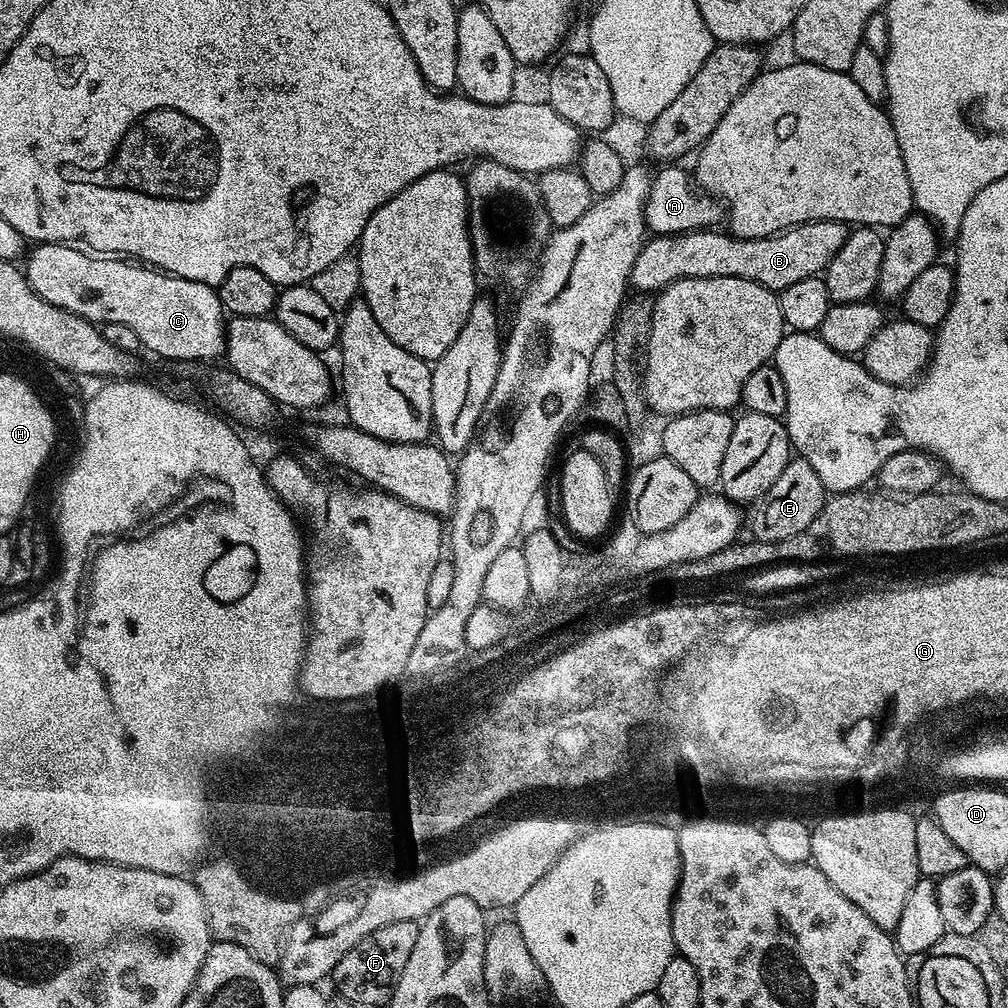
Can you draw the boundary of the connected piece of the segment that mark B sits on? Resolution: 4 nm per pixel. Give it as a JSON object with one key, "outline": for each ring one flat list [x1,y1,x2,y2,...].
{"outline":[[811,220,809,224,797,224,778,236,766,238,738,238,727,231,701,230,679,232,677,236,653,235,641,248,634,262,631,287,637,293,659,293,674,280,682,278,746,278,758,282,763,288,771,288,779,294,786,286,794,286,802,278,820,276,828,263,842,250,849,229,837,220]]}

